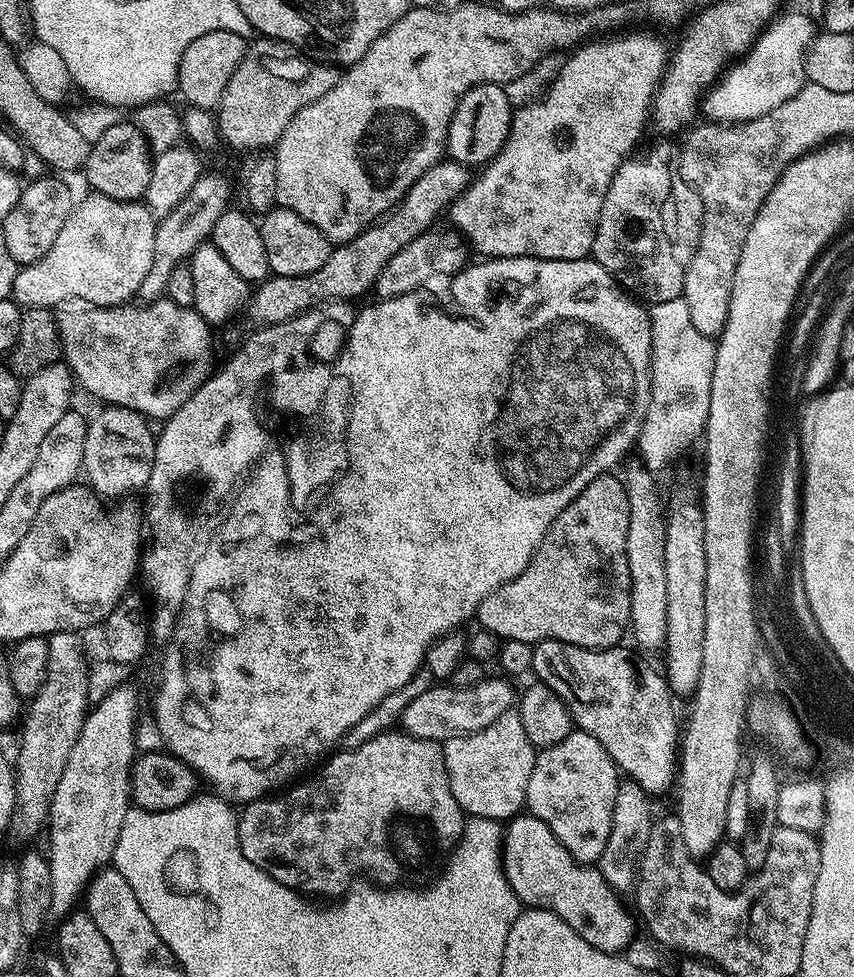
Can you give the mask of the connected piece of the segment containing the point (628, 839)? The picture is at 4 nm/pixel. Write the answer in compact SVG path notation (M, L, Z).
M625 779L616 790L610 838L606 838L606 850L602 850L598 867L608 885L618 894L631 893L635 889L644 853L648 850L648 843L654 839L652 808L648 803L650 803L648 793L644 792L642 786L638 786L633 780Z

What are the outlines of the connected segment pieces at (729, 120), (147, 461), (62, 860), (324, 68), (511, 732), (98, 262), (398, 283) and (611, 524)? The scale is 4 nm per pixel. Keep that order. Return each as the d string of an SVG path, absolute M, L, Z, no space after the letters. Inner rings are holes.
M804 10L783 12L765 24L764 31L757 36L752 47L704 93L702 116L705 121L723 126L762 118L762 114L778 110L782 102L794 98L794 94L798 94L798 90L804 87L804 59L812 45L814 21Z
M104 406L101 407L101 412L97 414L96 417L91 417L88 420L88 429L86 430L86 446L84 447L84 467L82 469L83 475L86 477L88 475L88 480L86 479L87 487L91 488L93 492L96 493L97 496L103 498L105 501L108 500L116 500L119 501L121 498L119 496L124 496L127 492L132 492L135 488L143 489L145 485L147 485L148 479L150 478L150 470L151 467L154 466L154 452L157 437L155 435L152 436L152 428L153 426L144 416L135 412L132 409L119 408L113 406Z
M121 686L115 688L112 692L107 692L105 696L99 697L95 701L94 707L84 717L84 725L78 734L78 742L74 742L74 750L70 750L70 758L66 762L66 770L62 770L62 778L58 778L58 790L54 790L52 795L52 805L48 811L48 828L50 836L50 848L46 851L48 857L48 865L50 866L50 874L52 875L52 912L58 914L67 914L77 907L78 901L81 899L82 893L87 889L89 880L105 867L111 861L116 843L118 842L118 834L122 830L122 822L126 818L126 814L130 810L130 774L132 773L132 761L136 759L138 753L136 750L136 721L140 708L140 696L134 689L129 686Z
M253 39L245 47L242 62L238 62L234 74L230 74L230 82L226 82L226 90L222 94L222 102L218 109L221 141L227 146L229 144L230 147L237 148L240 152L259 153L261 150L271 149L282 138L282 130L290 126L294 114L310 106L310 102L318 102L322 94L330 94L330 90L338 86L341 75L341 69L337 65L317 62L311 55L301 52L284 40Z
M519 711L502 714L477 732L445 740L442 747L450 794L454 794L461 812L472 818L507 822L525 807L537 749L526 738Z
M88 194L84 201L77 203L73 207L70 218L66 218L66 226L62 226L54 246L50 246L50 250L38 262L23 265L17 271L14 278L14 286L12 287L11 299L24 308L51 308L55 309L56 304L60 304L63 300L84 300L85 305L93 308L115 308L121 304L127 304L139 293L142 286L142 278L146 278L146 270L150 270L150 261L154 259L154 234L156 233L157 217L153 216L152 211L143 203L133 202L131 200L114 200L105 196Z
M436 231L423 232L418 238L414 238L414 242L410 242L410 246L402 246L402 250L398 250L398 254L394 254L394 258L390 258L386 266L382 266L382 274L378 274L374 289L379 299L389 300L395 296L419 293L421 291L419 288L426 287L431 280L436 280L439 276L451 277L469 263L469 249L455 231Z
M605 474L594 478L594 482L590 482L590 486L586 486L586 490L582 490L572 499L570 506L566 506L566 510L562 510L562 514L558 514L558 518L548 527L548 533L542 538L542 542L536 547L536 552L532 556L532 561L526 566L526 570L522 570L522 574L518 574L518 578L514 578L510 582L506 582L498 590L486 597L480 603L480 608L475 614L479 627L484 628L487 632L493 632L499 636L501 641L517 640L518 642L537 645L541 640L557 640L558 642L566 642L574 646L582 646L583 648L614 648L621 643L620 640L630 628L630 598L632 597L632 579L630 578L630 570L628 569L628 559L626 558L626 530L630 526L630 506L628 505L628 490L623 479L620 480L616 474Z

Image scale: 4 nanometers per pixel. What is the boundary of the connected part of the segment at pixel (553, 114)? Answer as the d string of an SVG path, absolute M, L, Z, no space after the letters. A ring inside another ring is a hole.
M628 32L619 34L604 34L599 38L589 39L581 43L571 53L572 56L560 68L560 73L552 80L548 93L541 100L532 100L515 109L512 114L512 129L502 146L502 150L490 163L483 165L480 172L475 173L474 179L465 188L464 193L448 207L446 220L448 219L453 229L466 241L467 247L473 253L481 252L484 258L499 258L502 256L529 256L539 260L582 260L592 251L592 243L598 230L598 222L602 214L602 206L606 202L606 194L612 185L614 174L620 169L620 165L633 155L636 143L644 132L644 123L649 123L650 113L656 99L656 92L660 88L660 81L668 70L670 63L670 48L659 40L652 32Z

